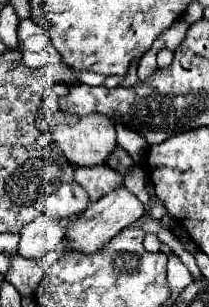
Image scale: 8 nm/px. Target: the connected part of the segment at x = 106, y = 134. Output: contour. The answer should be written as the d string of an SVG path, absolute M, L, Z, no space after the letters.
M59 111L53 117L41 117L41 127L49 127L53 131L57 147L63 151L63 155L69 159L69 163L77 165L77 167L105 165L107 157L117 147L115 127L111 125L111 121L103 121L103 117L95 117L95 115L79 117L79 115L67 115L67 113Z

